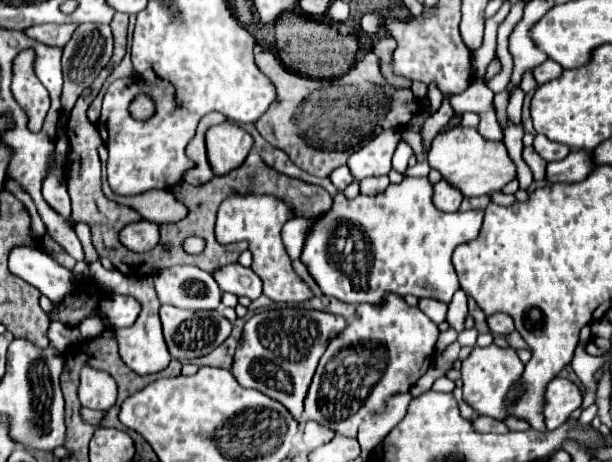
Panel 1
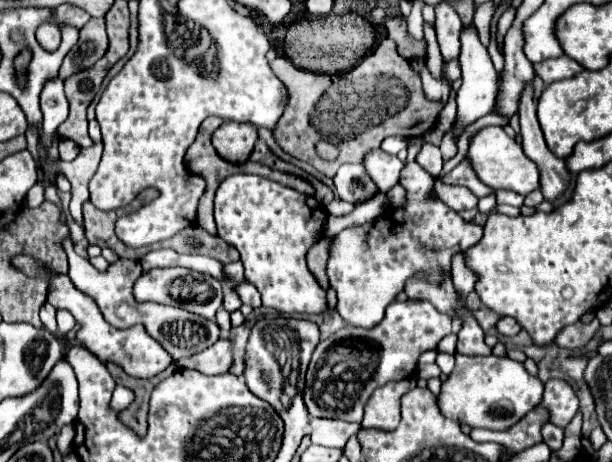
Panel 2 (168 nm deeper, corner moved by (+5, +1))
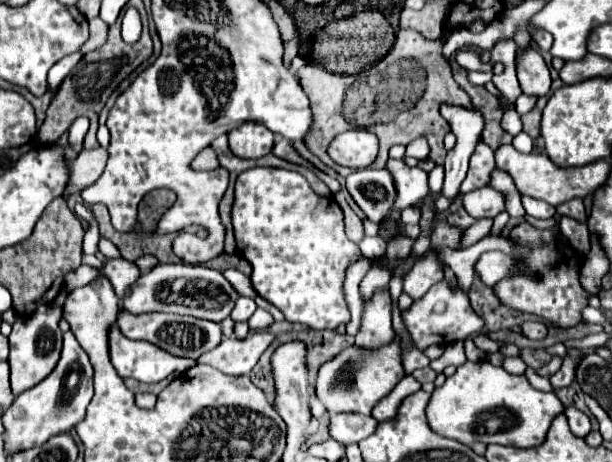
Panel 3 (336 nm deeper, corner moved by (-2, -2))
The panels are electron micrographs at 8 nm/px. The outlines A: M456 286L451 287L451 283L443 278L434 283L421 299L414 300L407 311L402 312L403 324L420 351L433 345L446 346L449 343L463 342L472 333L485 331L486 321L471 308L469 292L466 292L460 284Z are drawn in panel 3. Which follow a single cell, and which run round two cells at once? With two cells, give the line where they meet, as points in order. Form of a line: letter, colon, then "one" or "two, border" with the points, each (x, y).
A: one

